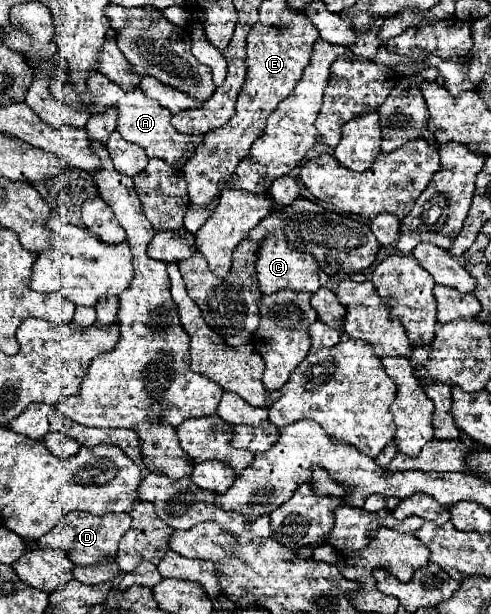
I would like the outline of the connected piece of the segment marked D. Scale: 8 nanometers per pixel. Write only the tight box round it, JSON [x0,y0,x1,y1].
[37,512,131,566]

